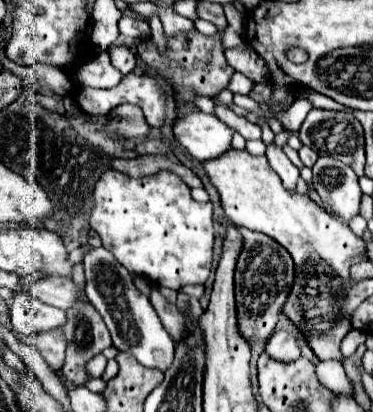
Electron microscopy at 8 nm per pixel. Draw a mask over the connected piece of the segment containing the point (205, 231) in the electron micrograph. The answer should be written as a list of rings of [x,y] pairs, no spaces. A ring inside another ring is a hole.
[[[105,170],[101,174],[101,178],[97,180],[95,188],[93,188],[93,210],[91,210],[91,218],[89,218],[89,224],[91,228],[101,236],[103,240],[103,248],[107,248],[109,252],[115,254],[115,258],[131,272],[131,274],[143,274],[143,276],[149,276],[151,282],[159,284],[159,286],[165,286],[165,288],[173,288],[173,290],[179,290],[181,286],[187,286],[187,284],[205,284],[207,276],[209,276],[209,270],[211,270],[211,254],[213,254],[213,204],[207,202],[207,204],[199,204],[191,198],[189,194],[189,186],[175,174],[175,172],[157,172],[153,176],[141,176],[141,178],[131,178],[131,176],[125,176],[117,170]]]

